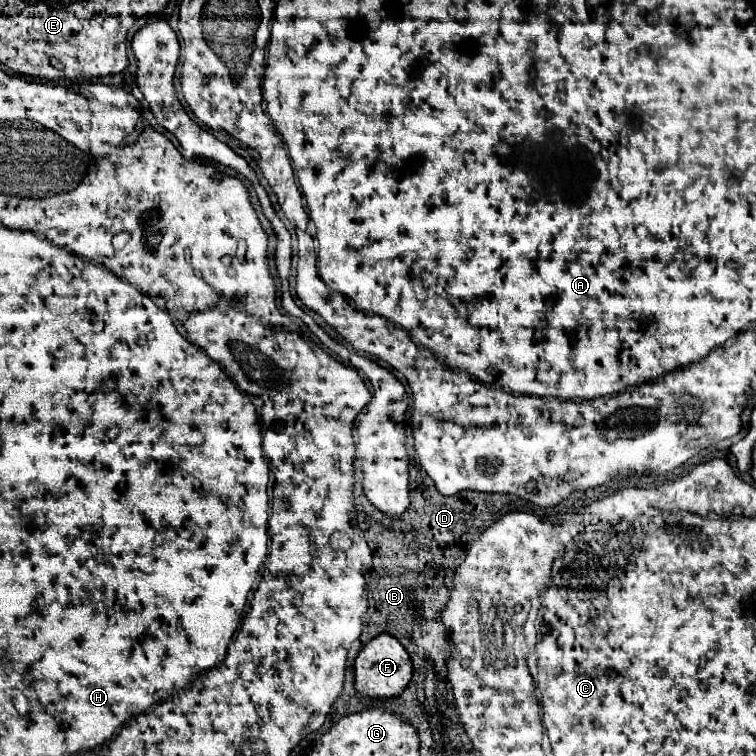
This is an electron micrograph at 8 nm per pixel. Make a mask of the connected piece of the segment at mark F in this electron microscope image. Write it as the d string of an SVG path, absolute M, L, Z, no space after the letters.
M380 634L370 640L354 662L354 688L358 694L368 698L396 698L408 686L412 678L410 656L404 646L390 634Z

